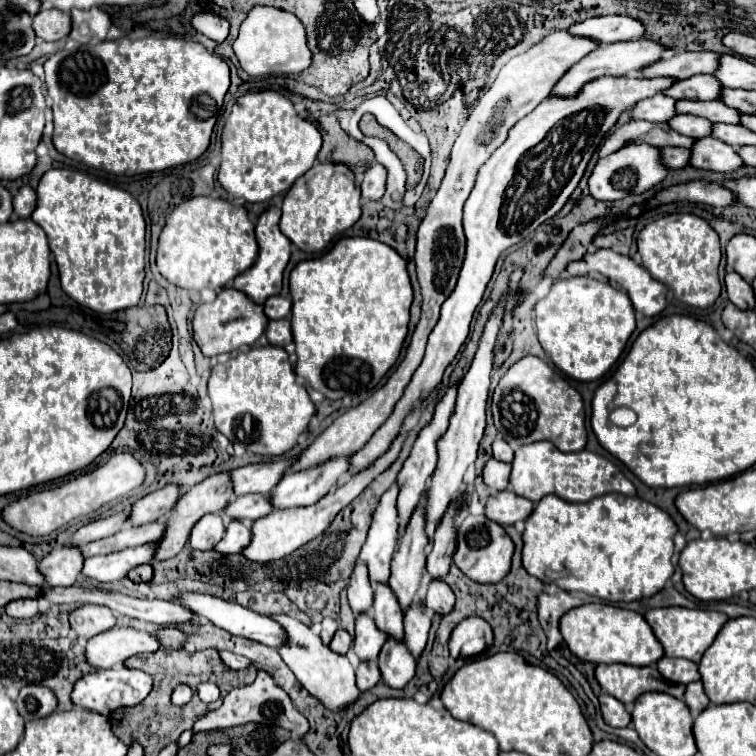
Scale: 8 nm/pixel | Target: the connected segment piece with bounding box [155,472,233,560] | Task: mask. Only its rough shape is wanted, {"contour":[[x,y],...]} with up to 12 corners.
{"contour":[[227,472],[187,490],[167,518],[155,560],[177,556],[191,528],[233,498]]}

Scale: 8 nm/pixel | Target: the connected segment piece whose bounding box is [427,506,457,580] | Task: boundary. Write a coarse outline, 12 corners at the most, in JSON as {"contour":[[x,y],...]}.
{"contour":[[457,506],[447,512],[433,534],[427,572],[441,580],[455,554]]}

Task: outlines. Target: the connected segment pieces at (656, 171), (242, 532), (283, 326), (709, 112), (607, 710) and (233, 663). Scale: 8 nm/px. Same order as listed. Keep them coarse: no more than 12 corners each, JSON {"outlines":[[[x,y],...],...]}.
{"outlines":[[[631,144],[597,162],[593,198],[613,202],[661,184],[661,148]],[[241,520],[227,524],[221,554],[237,554],[251,542],[251,528]],[[271,320],[267,338],[275,346],[293,342],[291,320]],[[721,100],[677,102],[679,114],[739,124],[739,110]],[[601,694],[601,714],[609,726],[625,728],[631,714],[611,694]],[[219,652],[229,668],[247,668],[251,660],[233,652]]]}

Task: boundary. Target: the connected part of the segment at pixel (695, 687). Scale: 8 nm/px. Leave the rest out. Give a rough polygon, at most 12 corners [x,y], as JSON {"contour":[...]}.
{"contour":[[701,680],[687,684],[685,704],[693,716],[709,706]]}

